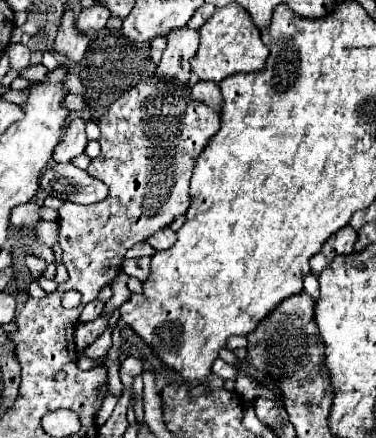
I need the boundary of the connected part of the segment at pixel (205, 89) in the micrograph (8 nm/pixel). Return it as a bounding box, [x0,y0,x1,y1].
[191,81,223,111]

